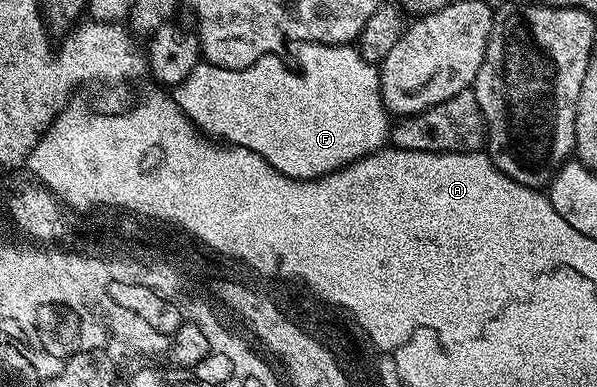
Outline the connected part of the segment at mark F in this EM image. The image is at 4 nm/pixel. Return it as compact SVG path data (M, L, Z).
M302 43L300 44L299 51L301 51L301 75L297 71L292 71L281 60L282 56L280 54L259 57L259 61L255 61L243 69L227 69L208 61L201 61L197 64L197 67L191 70L191 73L187 74L186 79L181 84L172 88L172 99L186 117L192 119L194 124L206 136L212 137L217 141L224 141L226 144L234 147L246 147L255 153L259 153L271 166L284 171L285 175L292 179L318 179L321 175L329 175L332 171L338 171L340 167L347 166L348 163L354 163L357 159L362 159L364 155L369 155L372 151L382 150L391 139L391 116L383 105L381 73L378 64L368 63L356 46L353 45Z

